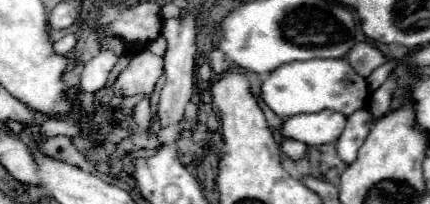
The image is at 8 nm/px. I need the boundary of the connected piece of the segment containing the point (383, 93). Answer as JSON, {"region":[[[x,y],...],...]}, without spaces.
{"region":[[[391,75],[369,99],[369,111],[375,117],[383,117],[389,109],[391,109],[391,99],[393,99],[393,91],[395,91],[395,77]]]}

